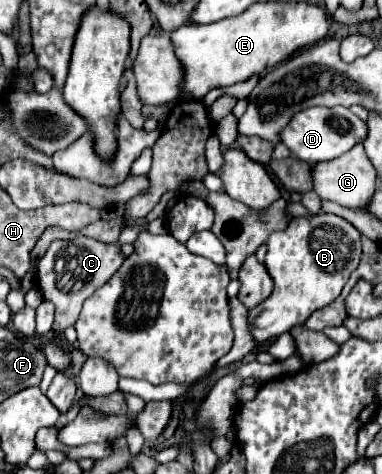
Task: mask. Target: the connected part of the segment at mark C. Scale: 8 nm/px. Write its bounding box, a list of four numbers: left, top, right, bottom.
[37,237,125,337]

